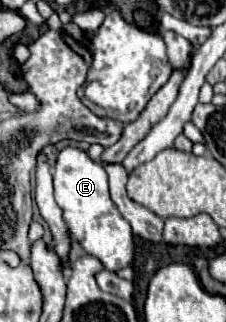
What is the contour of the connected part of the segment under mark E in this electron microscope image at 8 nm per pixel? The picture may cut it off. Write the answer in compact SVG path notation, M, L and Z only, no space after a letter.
M65 148L55 164L53 170L53 184L55 184L55 200L63 210L65 224L71 236L83 246L89 256L101 260L103 268L117 272L127 268L135 256L135 242L129 222L119 214L117 206L109 198L109 184L105 168L91 160L83 150Z

